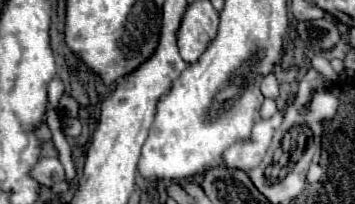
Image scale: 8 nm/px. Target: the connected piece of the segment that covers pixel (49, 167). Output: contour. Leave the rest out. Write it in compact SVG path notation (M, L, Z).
M40 158L38 164L34 164L34 168L30 170L30 176L34 176L38 184L50 188L52 184L64 180L64 168L58 158Z

